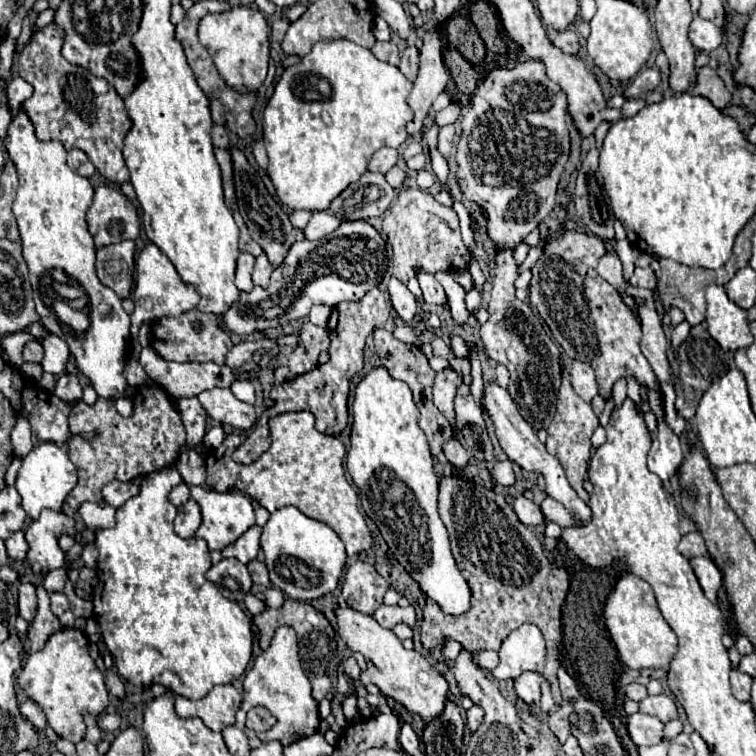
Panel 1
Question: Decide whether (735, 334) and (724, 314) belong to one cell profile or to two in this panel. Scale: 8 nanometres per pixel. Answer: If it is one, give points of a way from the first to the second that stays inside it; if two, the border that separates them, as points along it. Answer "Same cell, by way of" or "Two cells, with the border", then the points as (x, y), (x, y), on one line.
Same cell, by way of (730, 337)

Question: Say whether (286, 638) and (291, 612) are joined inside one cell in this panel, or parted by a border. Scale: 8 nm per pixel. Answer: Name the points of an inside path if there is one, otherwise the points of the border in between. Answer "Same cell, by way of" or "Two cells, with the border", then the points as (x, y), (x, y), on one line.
Two cells, with the border (263, 651), (269, 647), (275, 630), (279, 626), (292, 626), (297, 633), (298, 653), (303, 672), (305, 672), (312, 684), (312, 695), (318, 703)

